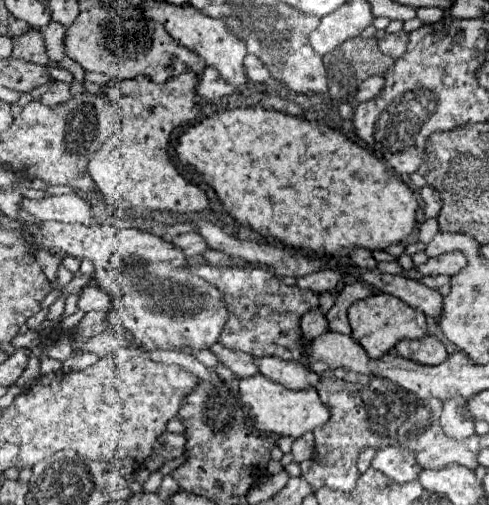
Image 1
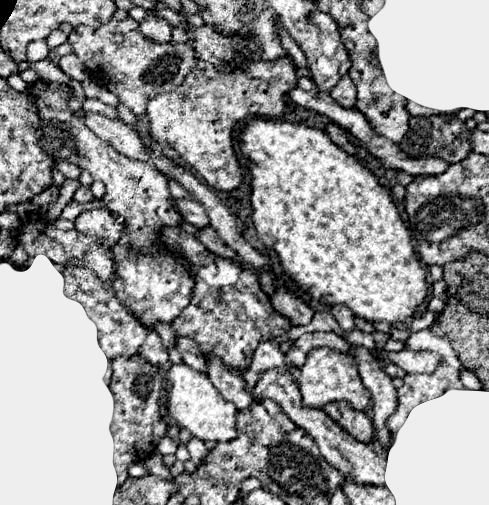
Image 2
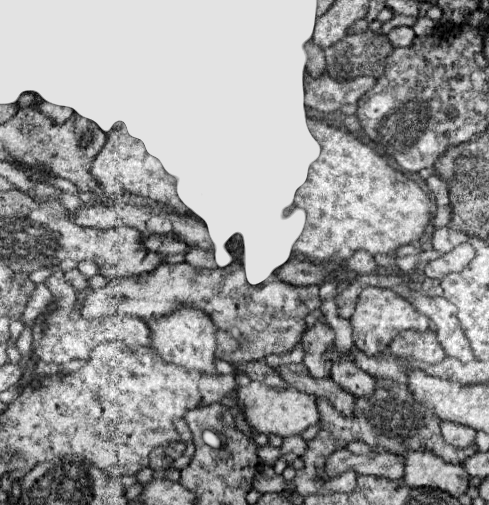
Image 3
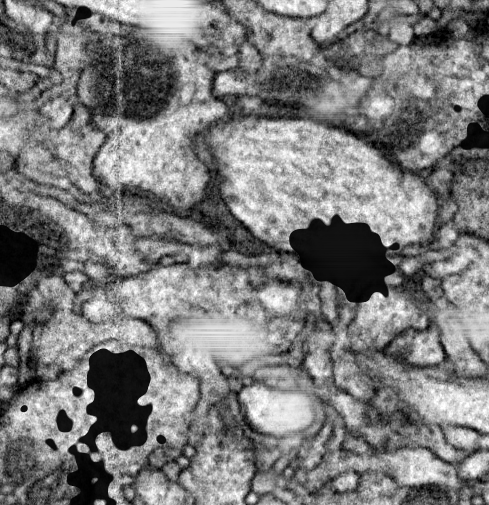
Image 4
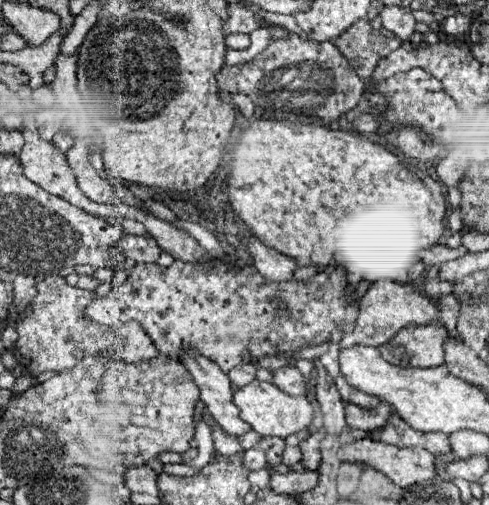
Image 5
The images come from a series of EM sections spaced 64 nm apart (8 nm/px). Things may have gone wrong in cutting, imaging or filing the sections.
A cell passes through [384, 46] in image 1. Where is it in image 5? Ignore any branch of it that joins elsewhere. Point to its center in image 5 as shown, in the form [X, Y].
[402, 22]

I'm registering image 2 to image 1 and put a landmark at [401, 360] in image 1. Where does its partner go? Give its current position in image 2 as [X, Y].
[329, 423]

